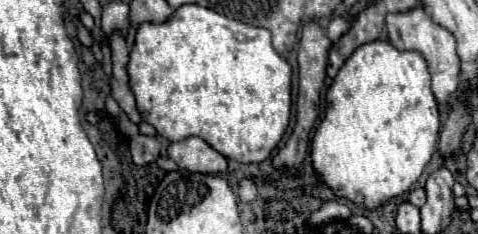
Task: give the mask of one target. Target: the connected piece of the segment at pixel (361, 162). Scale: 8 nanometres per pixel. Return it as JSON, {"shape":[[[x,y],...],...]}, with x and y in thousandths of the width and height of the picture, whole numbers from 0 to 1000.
{"shape":[[[782,175],[749,201],[715,278],[682,389],[682,491],[657,585],[649,679],[669,748],[707,842],[724,842],[757,893],[791,893],[812,850],[858,816],[879,765],[887,714],[912,645],[921,568],[921,474],[900,380],[891,261],[870,218],[833,218],[812,175]]]}

